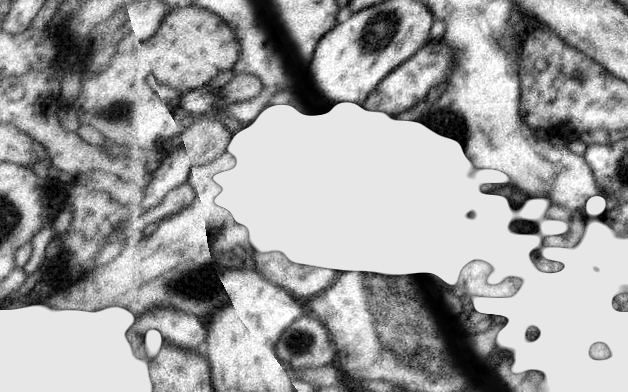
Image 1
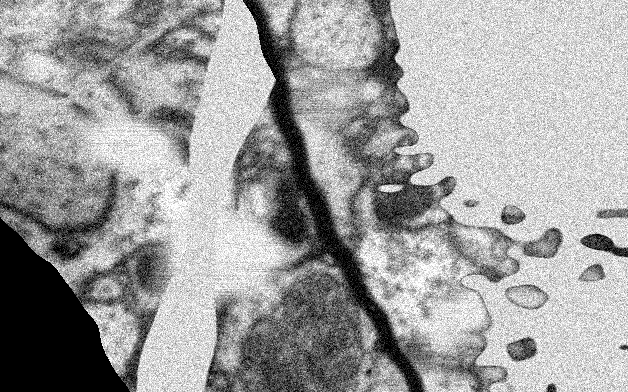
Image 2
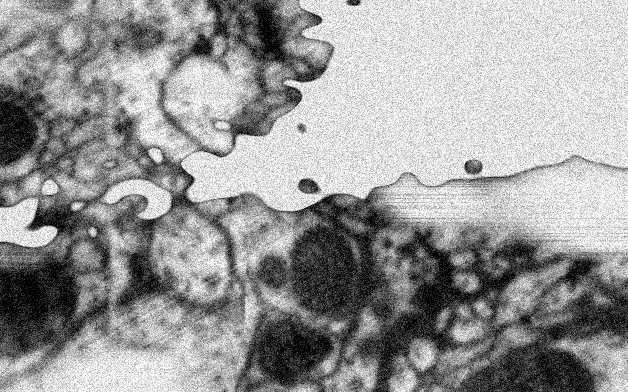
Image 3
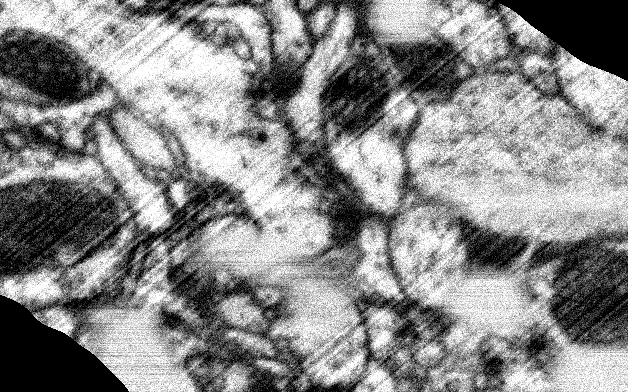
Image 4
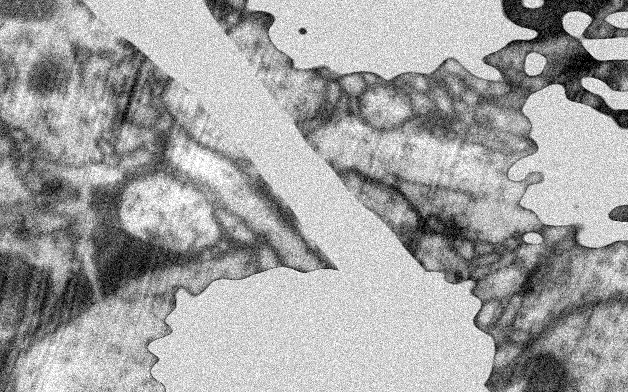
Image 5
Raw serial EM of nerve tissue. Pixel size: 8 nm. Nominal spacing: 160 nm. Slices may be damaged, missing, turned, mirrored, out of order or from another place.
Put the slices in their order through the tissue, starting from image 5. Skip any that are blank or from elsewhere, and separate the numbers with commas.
5, 4, 3, 2, 1

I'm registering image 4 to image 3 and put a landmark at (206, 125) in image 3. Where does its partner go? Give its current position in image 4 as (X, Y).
(351, 332)

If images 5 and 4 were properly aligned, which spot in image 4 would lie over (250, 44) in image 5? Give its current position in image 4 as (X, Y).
(306, 356)

